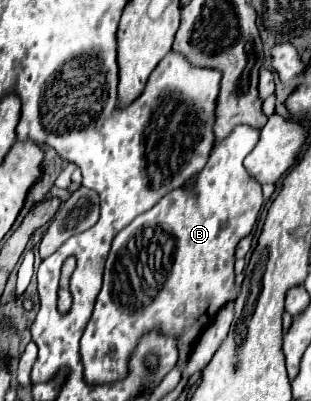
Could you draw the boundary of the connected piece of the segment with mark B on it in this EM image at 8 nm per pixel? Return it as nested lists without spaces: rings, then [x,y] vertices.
[[[236,127],[212,149],[194,189],[174,189],[114,237],[104,265],[102,291],[80,341],[88,385],[122,381],[130,353],[150,331],[178,341],[176,367],[184,369],[200,333],[222,305],[235,301],[240,286],[234,285],[234,249],[252,231],[262,207],[262,189],[242,165],[258,137],[258,129]]]

